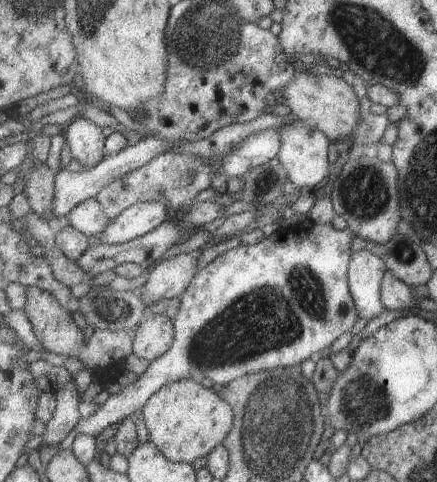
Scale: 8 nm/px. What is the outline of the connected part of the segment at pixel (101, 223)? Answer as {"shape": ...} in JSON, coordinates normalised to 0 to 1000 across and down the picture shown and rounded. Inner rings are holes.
{"shape":[[[220,411],[183,419],[183,425],[174,425],[153,450],[169,475],[178,475],[201,492],[233,483],[259,456],[243,450],[238,432]]]}

